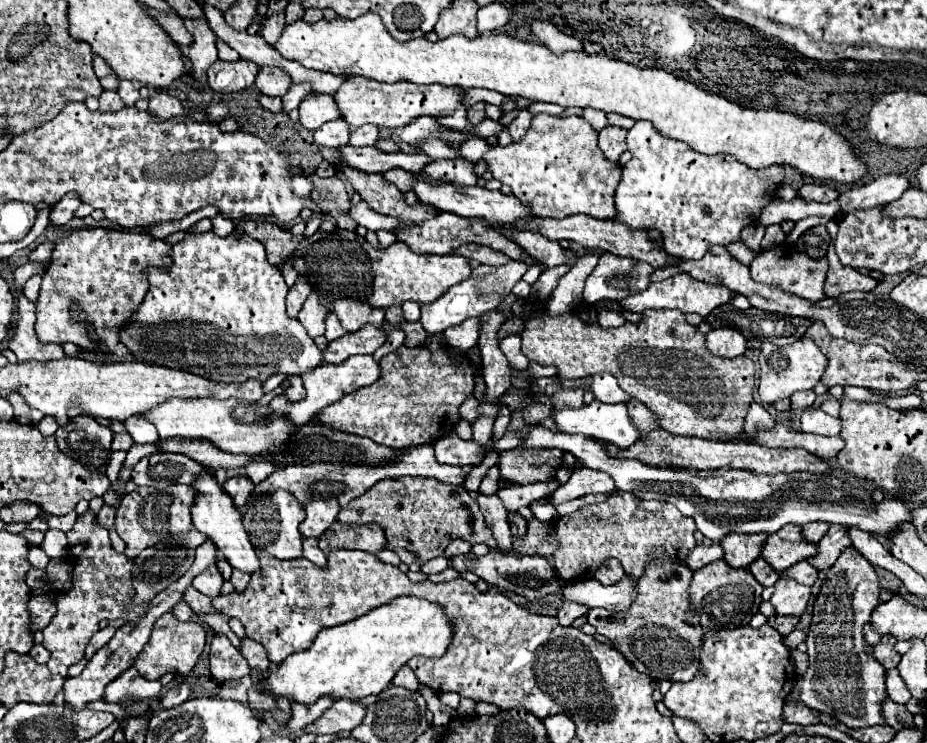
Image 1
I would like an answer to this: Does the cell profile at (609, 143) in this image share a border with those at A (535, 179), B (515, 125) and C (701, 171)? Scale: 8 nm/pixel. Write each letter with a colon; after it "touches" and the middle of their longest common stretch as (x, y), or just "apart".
A: touches (603, 152)
B: apart
C: touches (625, 140)

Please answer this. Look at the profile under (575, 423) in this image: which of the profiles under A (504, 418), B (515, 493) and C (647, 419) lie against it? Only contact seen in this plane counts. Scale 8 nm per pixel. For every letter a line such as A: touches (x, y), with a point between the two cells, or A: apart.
A: apart
B: apart
C: touches (632, 420)

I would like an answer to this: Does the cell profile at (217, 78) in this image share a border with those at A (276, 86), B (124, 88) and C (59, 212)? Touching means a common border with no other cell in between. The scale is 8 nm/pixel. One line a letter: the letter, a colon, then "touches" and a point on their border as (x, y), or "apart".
A: touches (256, 76)
B: apart
C: apart

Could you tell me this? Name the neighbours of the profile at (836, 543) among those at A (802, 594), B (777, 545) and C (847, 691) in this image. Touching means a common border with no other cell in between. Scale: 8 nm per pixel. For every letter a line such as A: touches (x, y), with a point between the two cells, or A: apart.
A: apart
B: touches (816, 554)
C: touches (838, 557)

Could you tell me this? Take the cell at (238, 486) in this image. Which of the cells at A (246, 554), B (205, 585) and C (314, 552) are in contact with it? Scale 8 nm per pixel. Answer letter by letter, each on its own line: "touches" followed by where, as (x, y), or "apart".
A: touches (230, 497)
B: apart
C: apart

